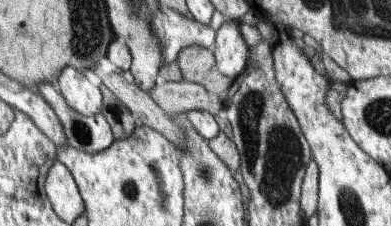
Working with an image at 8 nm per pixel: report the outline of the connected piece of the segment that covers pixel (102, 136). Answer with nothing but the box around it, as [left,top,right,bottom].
[37,84,114,153]

